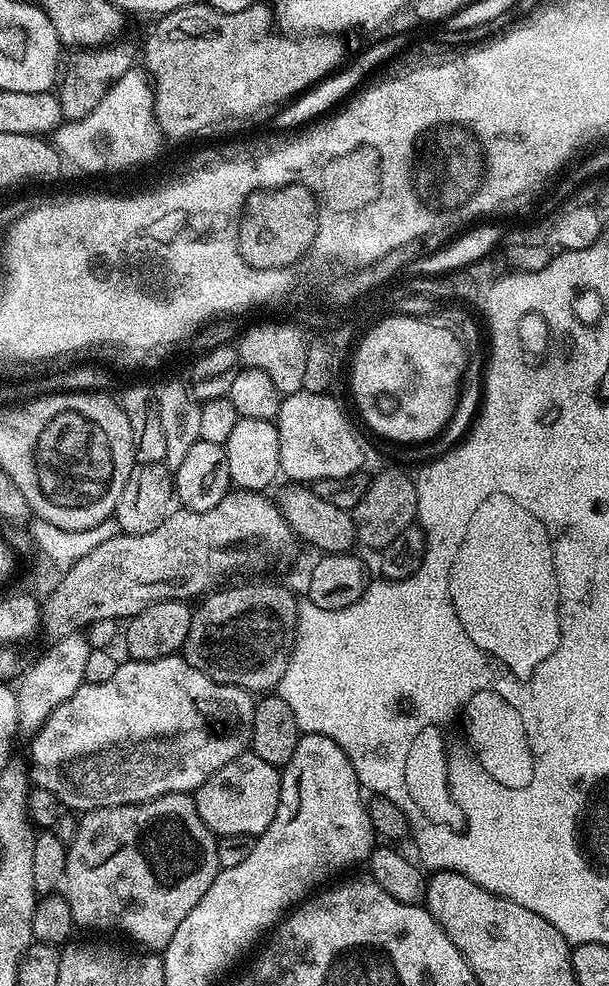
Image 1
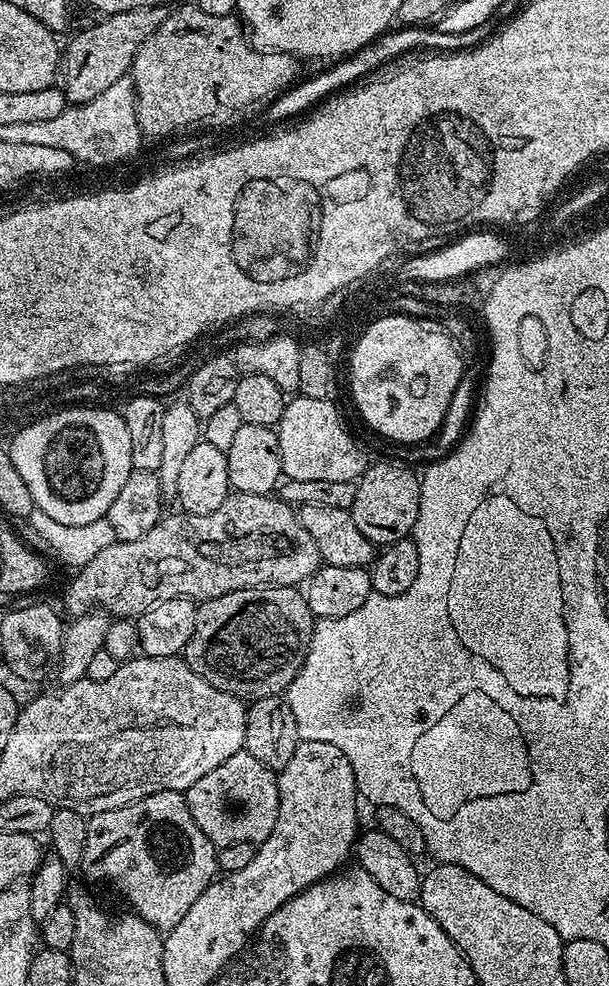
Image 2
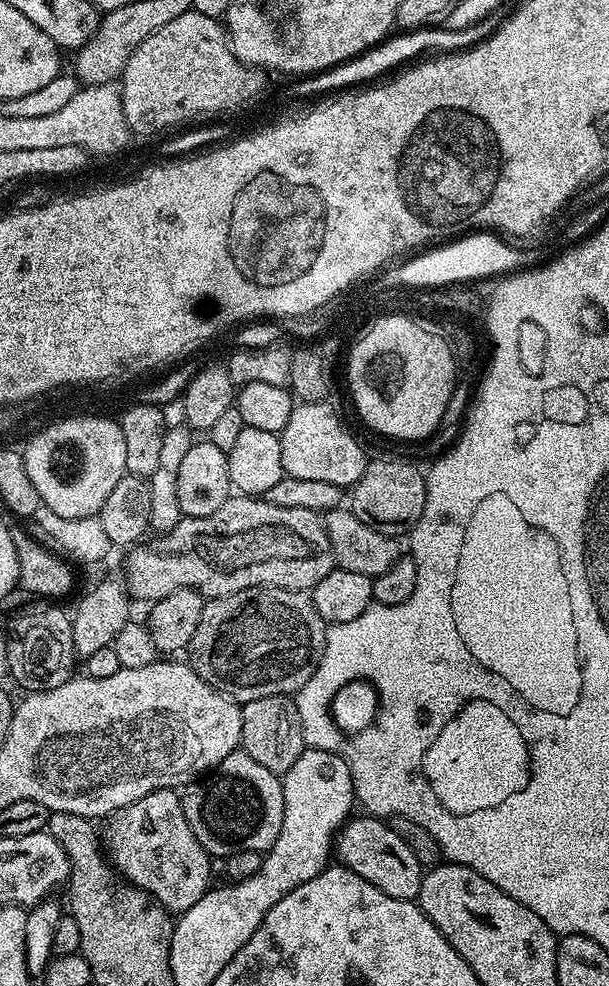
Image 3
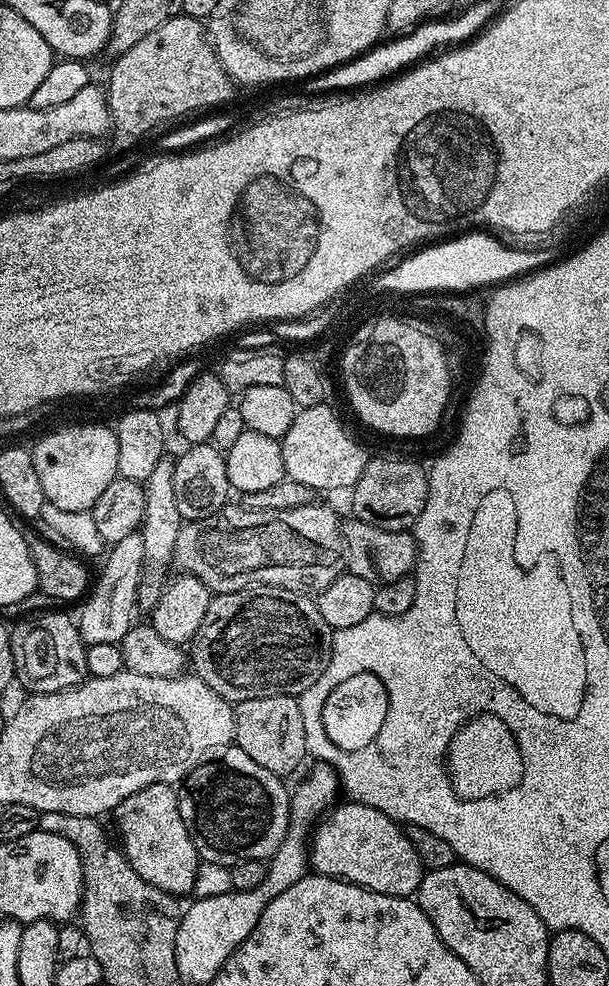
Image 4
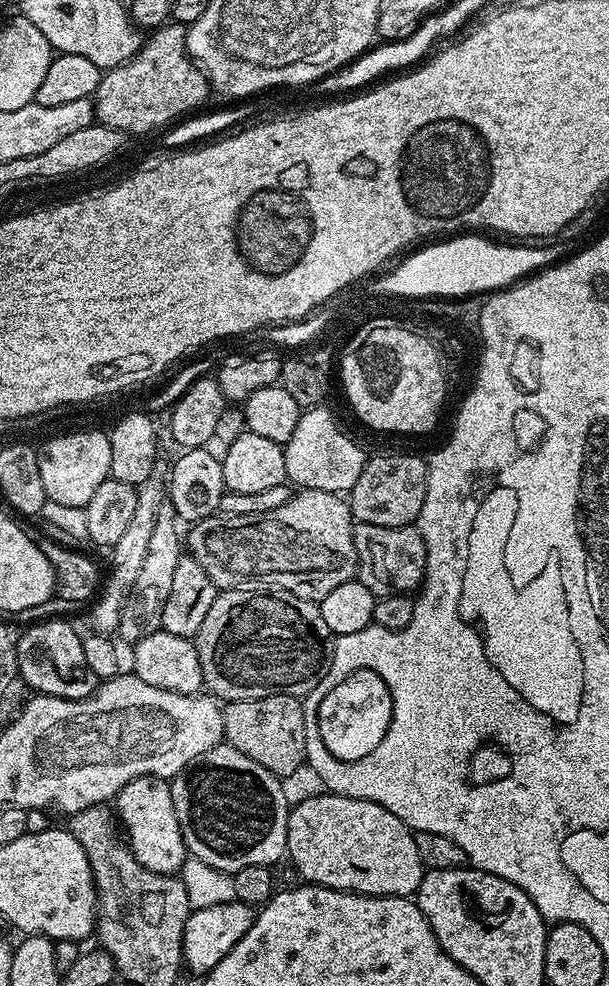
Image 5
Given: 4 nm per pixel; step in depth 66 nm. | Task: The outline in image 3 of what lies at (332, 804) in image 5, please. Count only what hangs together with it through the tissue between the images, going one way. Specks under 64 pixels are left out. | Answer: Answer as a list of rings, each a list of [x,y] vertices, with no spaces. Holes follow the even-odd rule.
[[[356,814],[340,829],[334,841],[334,856],[343,867],[354,870],[366,882],[378,886],[390,898],[415,901],[420,894],[422,867],[410,846],[395,833],[391,823],[372,814]]]

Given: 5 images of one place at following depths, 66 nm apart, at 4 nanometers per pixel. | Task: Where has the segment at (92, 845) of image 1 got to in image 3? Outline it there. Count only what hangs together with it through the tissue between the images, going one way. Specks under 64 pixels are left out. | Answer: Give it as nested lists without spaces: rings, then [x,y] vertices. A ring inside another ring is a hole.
[[[154,790],[146,798],[138,798],[138,802],[130,802],[130,806],[113,812],[105,824],[108,825],[102,828],[102,847],[110,854],[117,873],[134,887],[149,892],[168,913],[190,910],[198,898],[208,893],[213,883],[213,861],[198,838],[194,838],[190,822],[186,822],[179,791]]]

